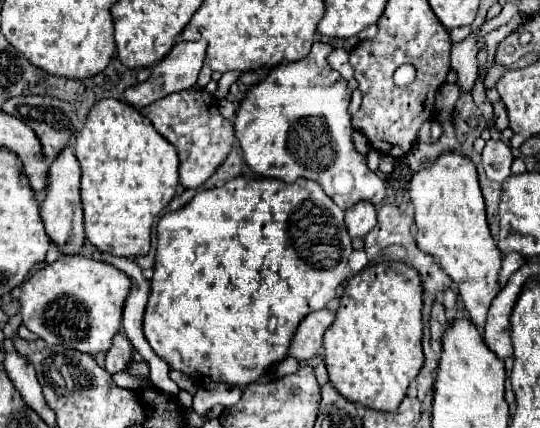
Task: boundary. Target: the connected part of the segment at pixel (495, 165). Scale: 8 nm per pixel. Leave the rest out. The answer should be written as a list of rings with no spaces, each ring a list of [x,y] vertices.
[[[489,140],[483,150],[483,166],[485,172],[491,180],[503,182],[505,178],[511,176],[511,162],[513,162],[513,152],[511,148],[501,142],[501,140]]]

